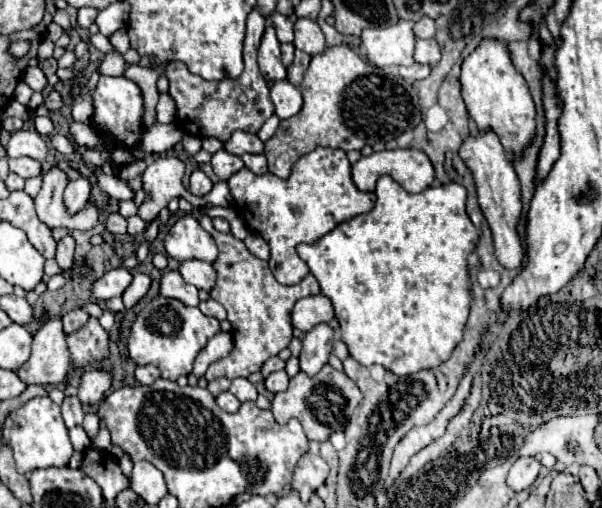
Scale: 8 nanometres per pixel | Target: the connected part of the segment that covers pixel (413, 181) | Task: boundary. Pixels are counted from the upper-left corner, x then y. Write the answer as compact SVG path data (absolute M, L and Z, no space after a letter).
M392 149L392 151L380 151L372 153L370 157L362 157L358 163L352 165L352 179L354 185L360 191L374 191L376 181L380 175L390 175L396 183L400 183L408 193L420 193L434 181L434 167L426 153L418 149Z

